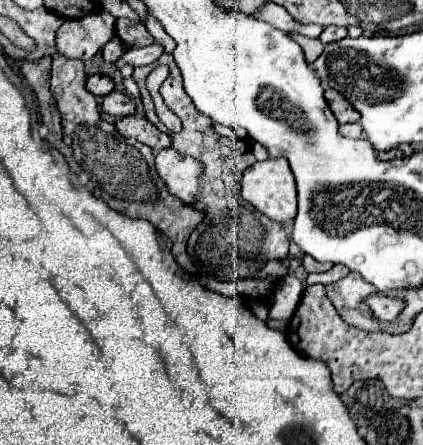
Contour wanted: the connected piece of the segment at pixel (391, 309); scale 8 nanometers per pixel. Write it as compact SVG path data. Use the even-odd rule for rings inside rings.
M373 295L367 299L367 305L371 307L371 311L381 319L381 321L391 321L401 313L401 305L403 301L399 299L391 299L391 297L381 297L381 295Z

